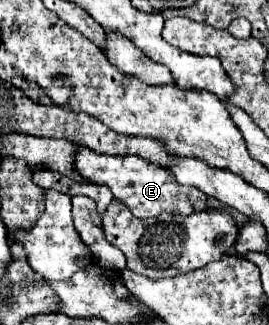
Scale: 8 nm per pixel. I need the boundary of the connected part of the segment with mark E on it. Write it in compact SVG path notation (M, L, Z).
M77 147L73 169L87 181L95 185L105 185L111 189L113 197L127 205L131 213L139 219L145 217L157 217L161 213L179 213L179 215L191 215L197 211L203 211L207 207L207 197L197 187L179 185L175 177L163 169L157 167L141 157L113 157L113 155L99 155L95 151L89 151L87 147Z

